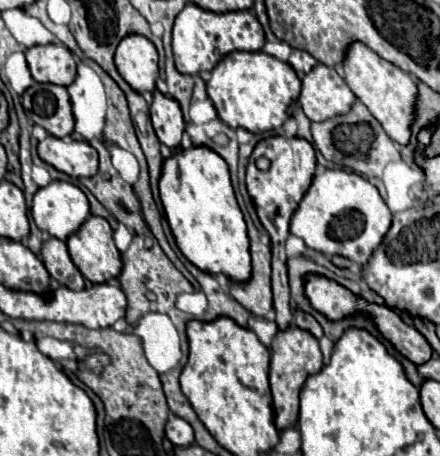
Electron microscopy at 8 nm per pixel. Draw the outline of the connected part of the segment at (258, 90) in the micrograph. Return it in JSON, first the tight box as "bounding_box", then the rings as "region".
{"bounding_box":[206,52,300,132],"region":[[[230,52],[212,70],[206,92],[214,102],[218,118],[230,128],[246,128],[248,132],[276,130],[288,118],[290,102],[298,100],[300,78],[294,68],[264,52]]]}

